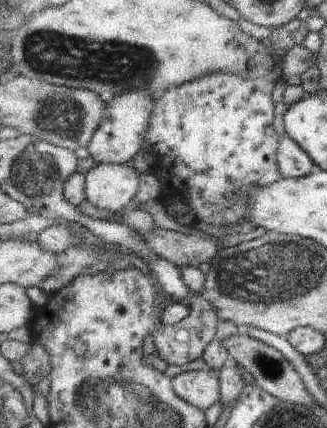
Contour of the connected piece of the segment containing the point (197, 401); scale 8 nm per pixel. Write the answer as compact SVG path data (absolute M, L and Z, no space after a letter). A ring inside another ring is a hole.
M211 367L182 372L172 379L177 394L203 411L215 406L221 398L220 374Z

